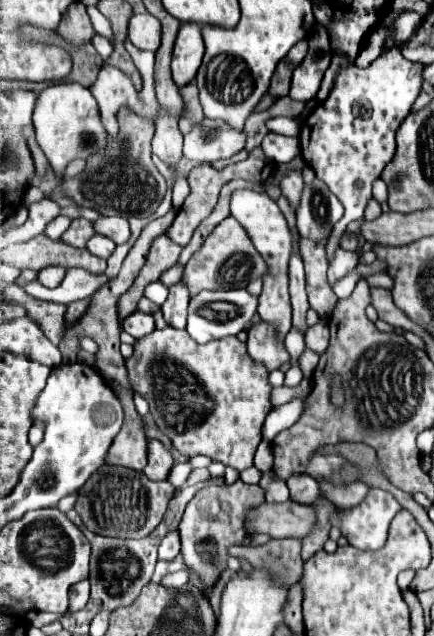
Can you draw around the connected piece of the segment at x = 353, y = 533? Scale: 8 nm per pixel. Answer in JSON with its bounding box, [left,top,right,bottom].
[333,489,401,549]

